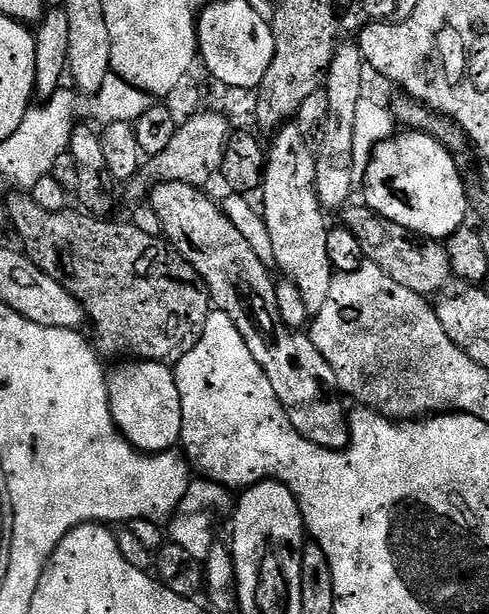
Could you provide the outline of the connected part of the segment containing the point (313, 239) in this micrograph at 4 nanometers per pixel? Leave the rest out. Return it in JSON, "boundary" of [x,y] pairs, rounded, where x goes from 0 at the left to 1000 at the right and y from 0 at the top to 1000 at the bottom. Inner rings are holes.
{"boundary":[[[581,202],[558,225],[562,225],[558,236],[548,241],[540,267],[534,300],[534,319],[538,318],[534,349],[550,375],[564,436],[573,436],[579,441],[575,445],[605,463],[630,511],[646,513],[658,497],[665,497],[665,485],[673,480],[681,453],[681,436],[669,412],[667,386],[673,373],[669,365],[665,366],[663,350],[667,349],[646,318],[646,251],[640,243],[638,246],[632,243],[630,225],[613,215],[609,202]]]}

